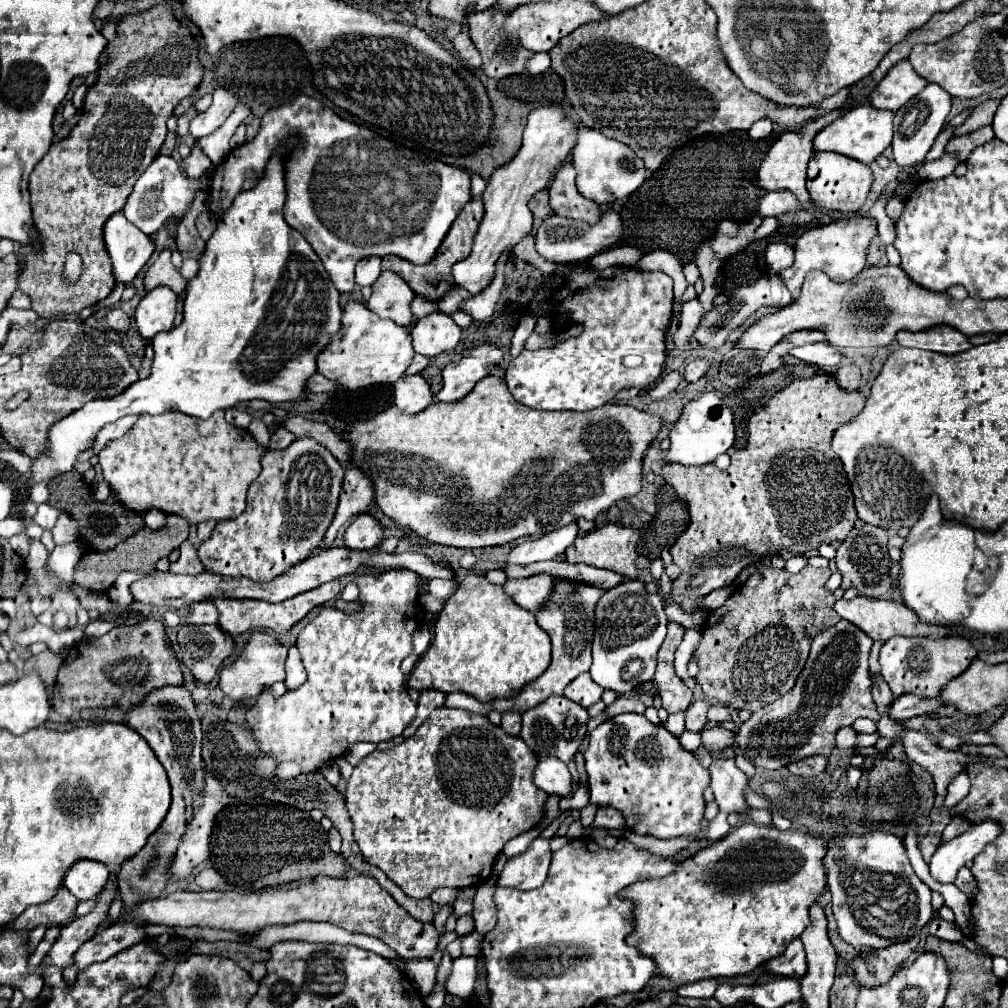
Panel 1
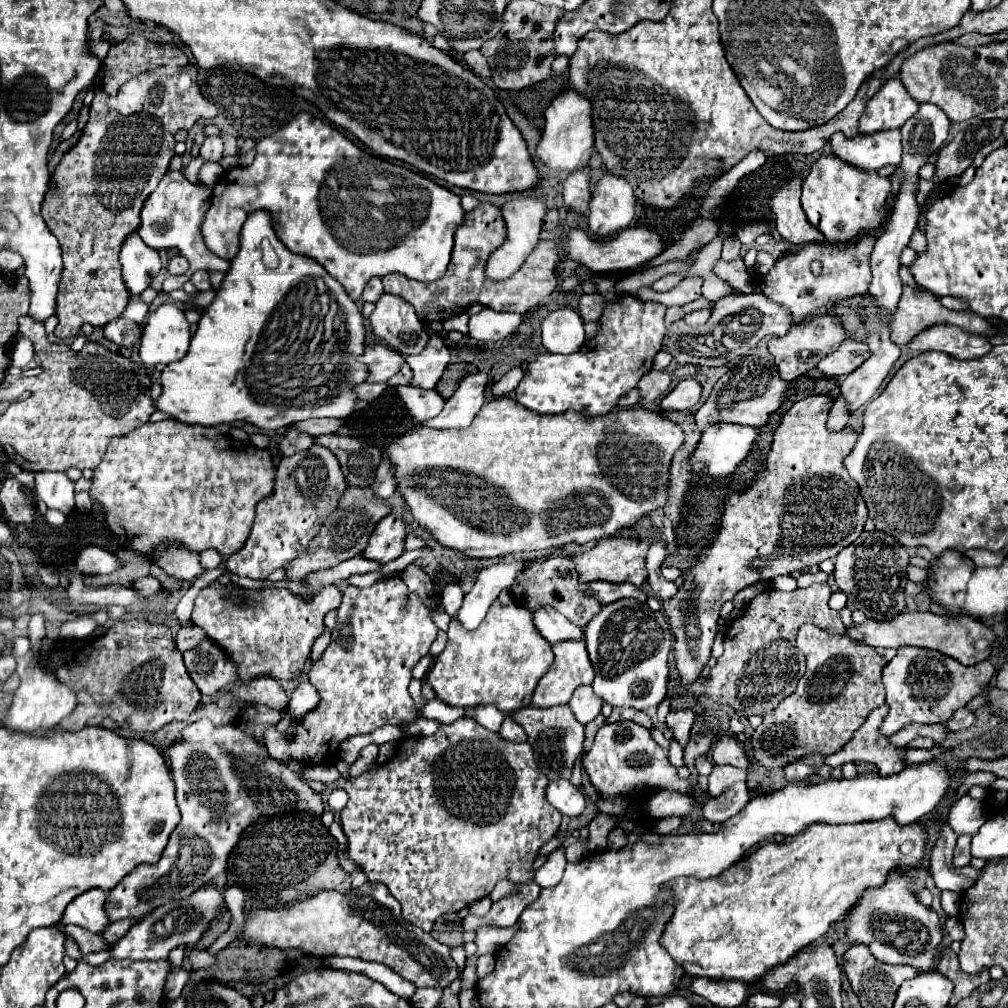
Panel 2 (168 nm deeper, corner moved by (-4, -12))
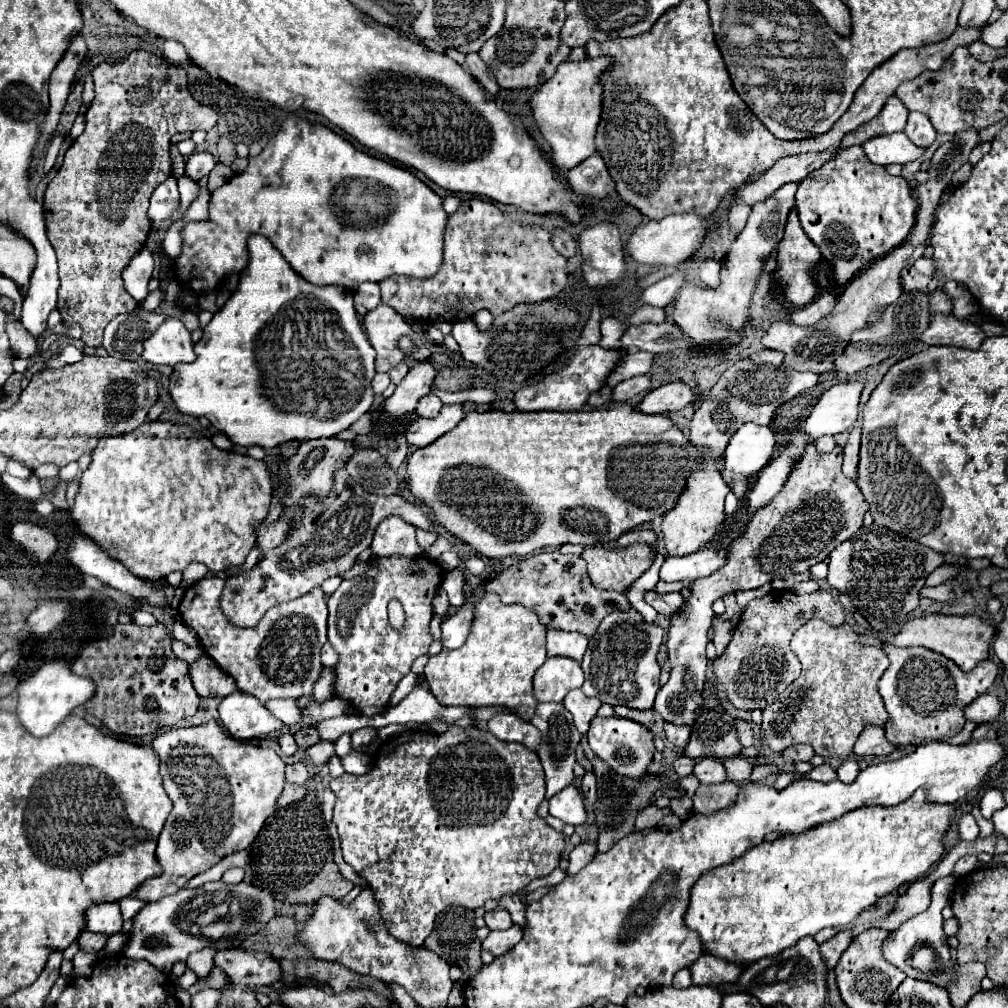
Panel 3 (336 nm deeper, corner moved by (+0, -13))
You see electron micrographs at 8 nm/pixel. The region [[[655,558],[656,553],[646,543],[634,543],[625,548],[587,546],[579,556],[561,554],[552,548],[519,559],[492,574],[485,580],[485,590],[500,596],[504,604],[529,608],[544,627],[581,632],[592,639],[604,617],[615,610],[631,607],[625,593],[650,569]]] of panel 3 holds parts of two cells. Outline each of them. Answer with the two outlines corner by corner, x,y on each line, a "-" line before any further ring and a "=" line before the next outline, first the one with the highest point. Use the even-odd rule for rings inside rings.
634,543
625,548
587,546
581,555
595,588
621,593
626,593
656,558
656,553
646,543
=
558,549
542,550
504,567
485,580
485,590
495,593
504,604
520,605
536,613
544,627
567,632
581,632
592,639
600,621
615,610
631,607
625,593
595,588
582,555
561,554

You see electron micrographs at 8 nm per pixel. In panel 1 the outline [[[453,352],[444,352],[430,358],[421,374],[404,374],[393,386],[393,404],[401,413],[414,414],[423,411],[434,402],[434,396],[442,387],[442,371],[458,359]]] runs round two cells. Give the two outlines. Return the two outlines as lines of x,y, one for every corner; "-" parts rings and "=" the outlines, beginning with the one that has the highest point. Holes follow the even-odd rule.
444,352
442,354
435,355
435,358
430,358
428,366
421,371
421,375
424,379
427,379
427,383
430,385
433,396
439,393
442,387
442,371
446,365
449,365
458,359
458,355
453,352
=
404,374
392,386
393,404
401,413
419,413
434,402
431,387
421,374

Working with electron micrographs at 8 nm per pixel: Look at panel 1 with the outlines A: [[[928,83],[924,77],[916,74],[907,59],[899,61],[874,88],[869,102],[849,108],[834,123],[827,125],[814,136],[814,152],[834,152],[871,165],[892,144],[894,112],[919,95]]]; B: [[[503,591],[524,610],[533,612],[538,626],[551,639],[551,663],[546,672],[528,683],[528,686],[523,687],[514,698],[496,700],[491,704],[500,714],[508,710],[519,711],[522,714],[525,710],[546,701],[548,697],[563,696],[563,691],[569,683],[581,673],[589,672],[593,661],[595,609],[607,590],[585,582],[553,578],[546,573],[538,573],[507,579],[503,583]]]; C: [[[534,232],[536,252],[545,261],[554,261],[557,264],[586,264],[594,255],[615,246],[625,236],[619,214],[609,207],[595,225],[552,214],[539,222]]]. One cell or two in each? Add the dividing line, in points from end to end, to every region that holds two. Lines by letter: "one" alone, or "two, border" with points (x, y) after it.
A: two, border (868, 102), (878, 108), (889, 109), (893, 112)
B: two, border (553, 578), (553, 584), (546, 601), (534, 613)
C: one

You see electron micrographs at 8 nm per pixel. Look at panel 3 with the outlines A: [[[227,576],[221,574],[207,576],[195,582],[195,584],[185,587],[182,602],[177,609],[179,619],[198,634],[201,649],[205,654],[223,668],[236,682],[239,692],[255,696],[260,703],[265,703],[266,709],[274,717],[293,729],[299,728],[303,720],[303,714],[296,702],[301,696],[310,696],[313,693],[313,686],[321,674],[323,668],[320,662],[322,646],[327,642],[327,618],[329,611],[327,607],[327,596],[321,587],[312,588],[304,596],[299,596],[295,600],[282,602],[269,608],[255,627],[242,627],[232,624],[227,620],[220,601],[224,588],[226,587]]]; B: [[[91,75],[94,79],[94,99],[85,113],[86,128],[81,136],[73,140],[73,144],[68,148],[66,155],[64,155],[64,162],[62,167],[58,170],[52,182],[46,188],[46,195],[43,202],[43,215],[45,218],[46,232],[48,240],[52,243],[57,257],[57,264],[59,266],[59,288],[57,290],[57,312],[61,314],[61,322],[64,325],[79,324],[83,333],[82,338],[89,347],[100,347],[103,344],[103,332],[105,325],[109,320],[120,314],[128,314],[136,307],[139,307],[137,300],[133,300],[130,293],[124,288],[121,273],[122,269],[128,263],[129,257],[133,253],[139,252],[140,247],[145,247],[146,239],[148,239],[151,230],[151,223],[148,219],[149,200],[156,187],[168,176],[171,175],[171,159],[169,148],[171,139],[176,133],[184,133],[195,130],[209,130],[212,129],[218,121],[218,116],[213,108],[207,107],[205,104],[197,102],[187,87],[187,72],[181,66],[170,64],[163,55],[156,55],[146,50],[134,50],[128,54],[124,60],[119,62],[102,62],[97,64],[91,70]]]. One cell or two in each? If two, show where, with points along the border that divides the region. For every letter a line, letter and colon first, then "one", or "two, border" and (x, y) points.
A: two, border (295, 699), (272, 698), (265, 703)
B: one

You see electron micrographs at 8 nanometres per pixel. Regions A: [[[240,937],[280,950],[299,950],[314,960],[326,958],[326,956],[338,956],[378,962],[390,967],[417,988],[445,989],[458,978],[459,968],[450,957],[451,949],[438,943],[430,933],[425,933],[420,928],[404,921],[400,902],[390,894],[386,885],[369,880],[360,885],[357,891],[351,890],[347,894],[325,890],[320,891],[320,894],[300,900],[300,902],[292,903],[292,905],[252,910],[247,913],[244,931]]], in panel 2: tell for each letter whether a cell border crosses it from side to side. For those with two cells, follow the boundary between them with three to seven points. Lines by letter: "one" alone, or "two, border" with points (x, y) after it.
A: one

